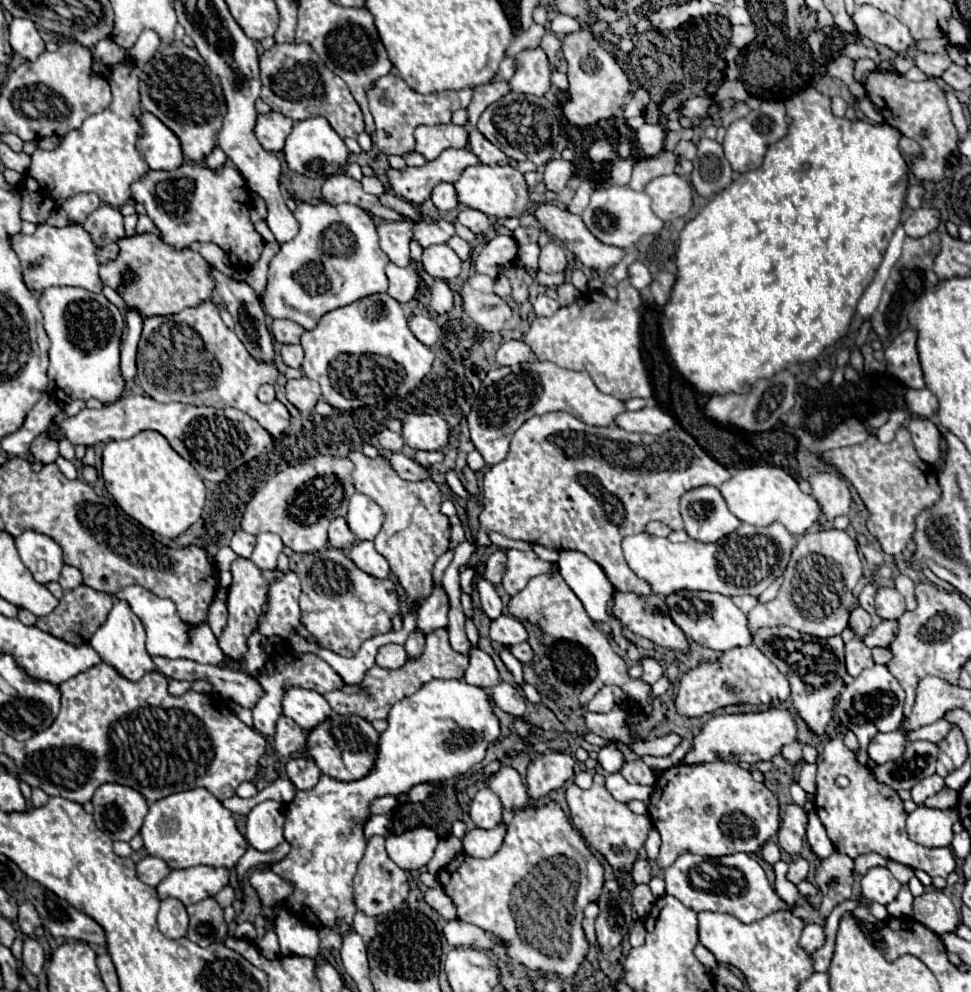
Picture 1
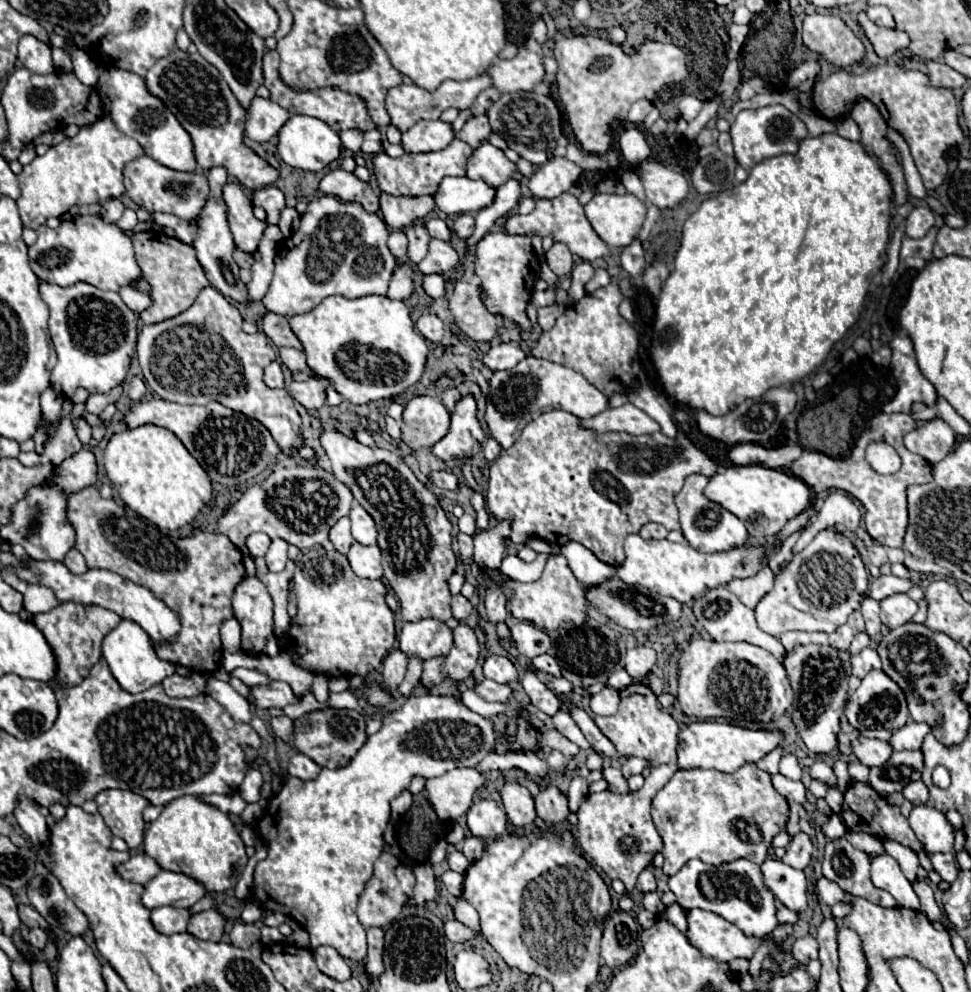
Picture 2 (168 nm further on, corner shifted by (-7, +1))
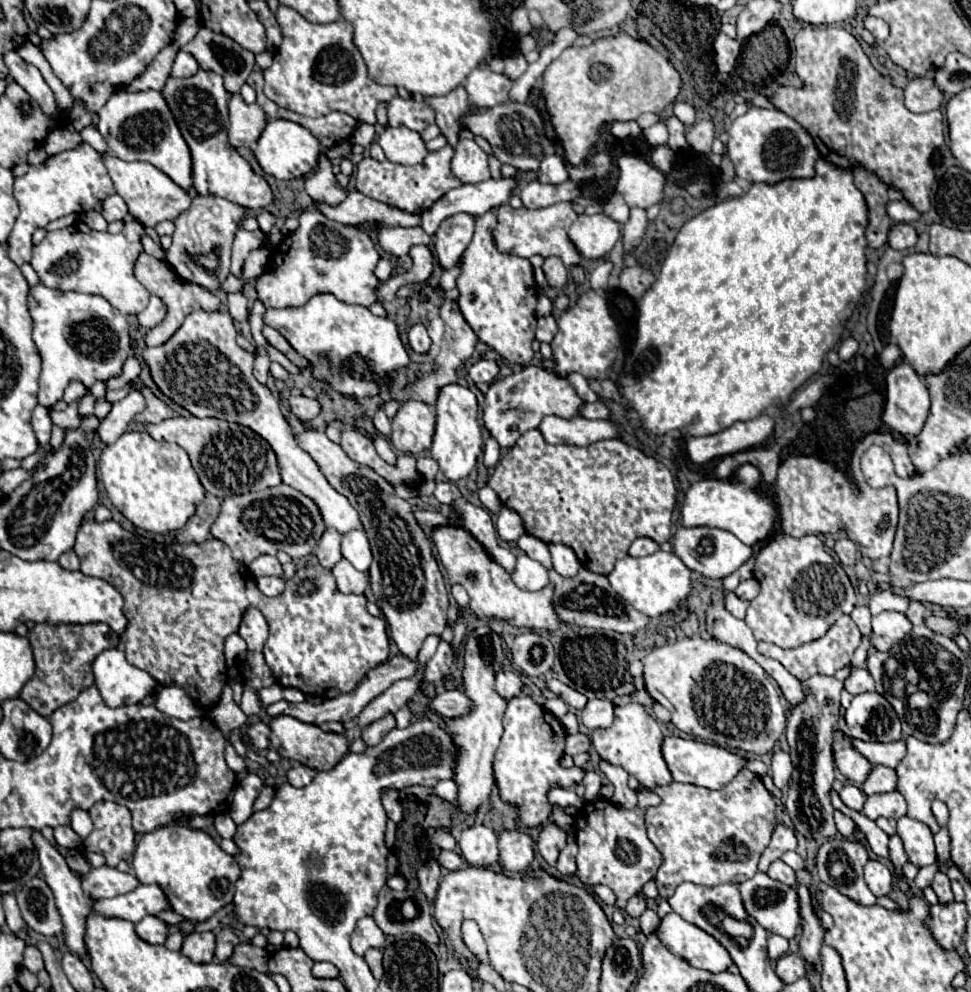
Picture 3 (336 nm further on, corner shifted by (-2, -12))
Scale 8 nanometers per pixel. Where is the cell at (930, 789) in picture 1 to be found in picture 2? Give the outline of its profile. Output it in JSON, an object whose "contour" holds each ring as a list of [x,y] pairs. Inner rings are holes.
{"contour":[[[918,780],[918,782],[910,782],[908,786],[904,786],[902,794],[904,794],[904,798],[910,800],[914,806],[926,804],[926,800],[928,800],[928,788],[926,788],[924,782],[920,782],[920,780]]]}

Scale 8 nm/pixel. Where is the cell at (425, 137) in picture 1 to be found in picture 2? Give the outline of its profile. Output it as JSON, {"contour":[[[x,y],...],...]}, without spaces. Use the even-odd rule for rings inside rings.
{"contour":[[[420,120],[402,134],[404,152],[434,152],[444,150],[452,142],[454,130],[442,120]]]}

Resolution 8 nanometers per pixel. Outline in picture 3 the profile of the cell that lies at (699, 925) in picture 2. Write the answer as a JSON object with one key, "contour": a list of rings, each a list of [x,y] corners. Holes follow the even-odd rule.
{"contour":[[[667,913],[661,919],[657,935],[673,955],[683,957],[697,969],[721,973],[733,965],[729,951],[715,937],[707,935],[703,929],[687,923],[675,913]]]}

